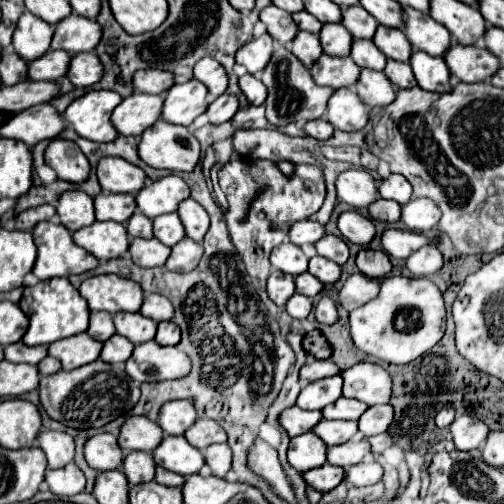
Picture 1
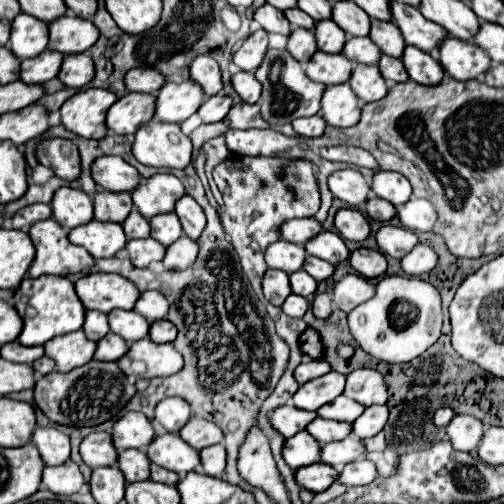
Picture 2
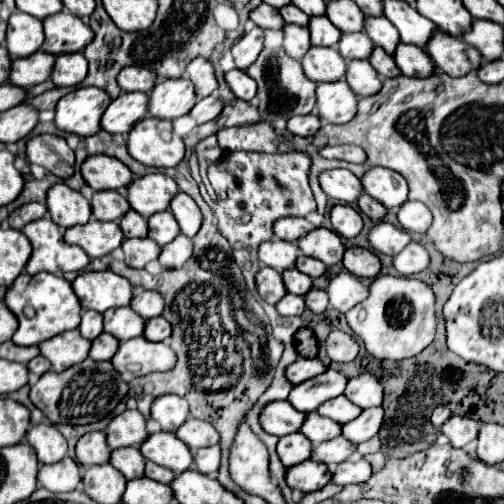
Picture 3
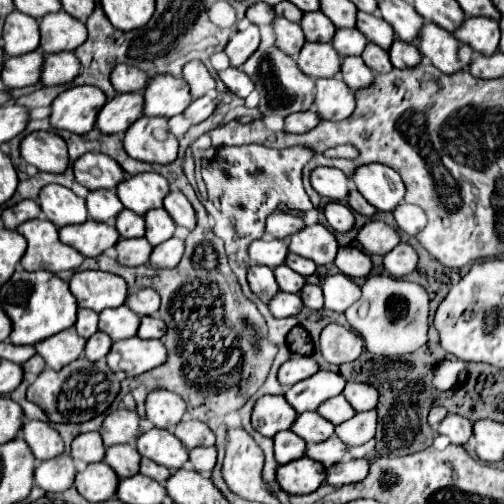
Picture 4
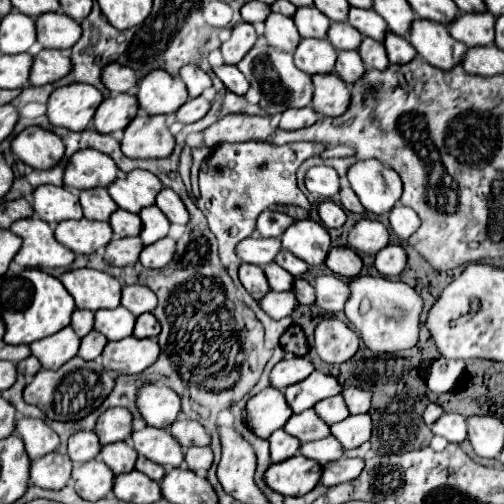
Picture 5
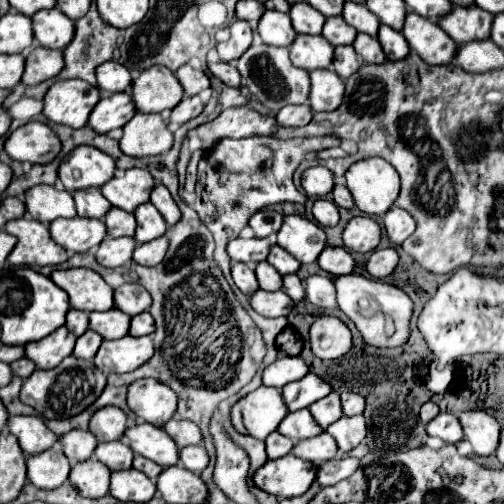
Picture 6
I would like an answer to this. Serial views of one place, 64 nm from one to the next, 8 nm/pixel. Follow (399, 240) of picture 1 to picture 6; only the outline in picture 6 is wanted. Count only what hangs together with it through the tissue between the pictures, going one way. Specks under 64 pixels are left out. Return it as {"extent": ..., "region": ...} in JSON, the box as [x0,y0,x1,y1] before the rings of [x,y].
{"extent":[342,216,380,252],"region":[[[354,216],[348,220],[342,240],[350,252],[372,252],[380,242],[380,226],[368,216]]]}

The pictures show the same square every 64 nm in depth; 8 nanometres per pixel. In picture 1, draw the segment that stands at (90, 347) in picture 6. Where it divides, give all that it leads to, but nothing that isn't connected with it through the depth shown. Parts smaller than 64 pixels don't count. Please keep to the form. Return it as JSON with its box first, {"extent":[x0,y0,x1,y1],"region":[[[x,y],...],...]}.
{"extent":[100,336,134,364],"region":[[[110,336],[104,346],[102,346],[102,352],[100,352],[100,360],[108,362],[108,364],[118,364],[118,362],[126,362],[128,356],[132,354],[132,348],[134,344],[130,340],[126,340],[124,336]]]}

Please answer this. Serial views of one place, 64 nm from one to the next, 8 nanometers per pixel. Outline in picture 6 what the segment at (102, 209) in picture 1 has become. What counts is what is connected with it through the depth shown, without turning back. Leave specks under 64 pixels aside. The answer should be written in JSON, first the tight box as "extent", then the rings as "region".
{"extent":[74,188,112,218],"region":[[[100,188],[76,190],[74,202],[78,216],[86,216],[86,218],[104,218],[104,214],[112,208],[112,204],[108,204],[108,200],[100,194]]]}

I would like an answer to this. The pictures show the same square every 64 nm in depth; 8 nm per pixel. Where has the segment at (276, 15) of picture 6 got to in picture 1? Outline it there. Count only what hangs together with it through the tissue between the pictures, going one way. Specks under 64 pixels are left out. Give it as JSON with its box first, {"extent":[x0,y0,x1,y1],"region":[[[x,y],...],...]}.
{"extent":[292,30,322,68],"region":[[[300,30],[300,32],[296,34],[296,38],[292,40],[292,54],[294,54],[300,62],[304,62],[306,68],[310,68],[310,66],[316,62],[316,58],[322,54],[318,36],[312,34],[312,32]]]}

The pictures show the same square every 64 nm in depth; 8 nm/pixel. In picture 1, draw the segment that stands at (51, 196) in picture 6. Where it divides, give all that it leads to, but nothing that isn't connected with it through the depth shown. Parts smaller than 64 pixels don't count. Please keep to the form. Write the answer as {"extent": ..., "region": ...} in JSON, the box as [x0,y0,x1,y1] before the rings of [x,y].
{"extent":[56,190,94,232],"region":[[[82,190],[62,192],[62,196],[58,198],[56,214],[70,232],[76,232],[78,228],[94,222],[94,200]]]}

